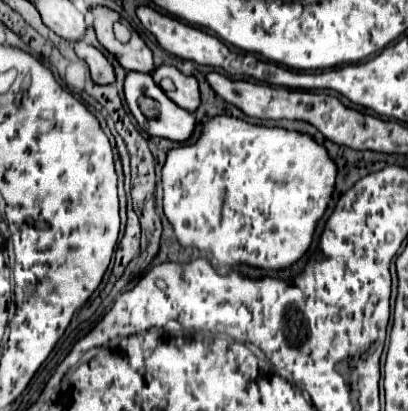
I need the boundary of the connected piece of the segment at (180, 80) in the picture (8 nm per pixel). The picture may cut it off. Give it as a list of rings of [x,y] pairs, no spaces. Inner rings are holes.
[[[158,66],[156,70],[152,70],[150,74],[154,78],[154,82],[158,84],[162,78],[170,78],[174,82],[174,90],[172,92],[166,92],[170,100],[174,100],[180,108],[188,110],[188,112],[194,112],[196,106],[200,104],[200,90],[198,90],[198,82],[194,76],[186,76],[182,74],[176,66]]]

